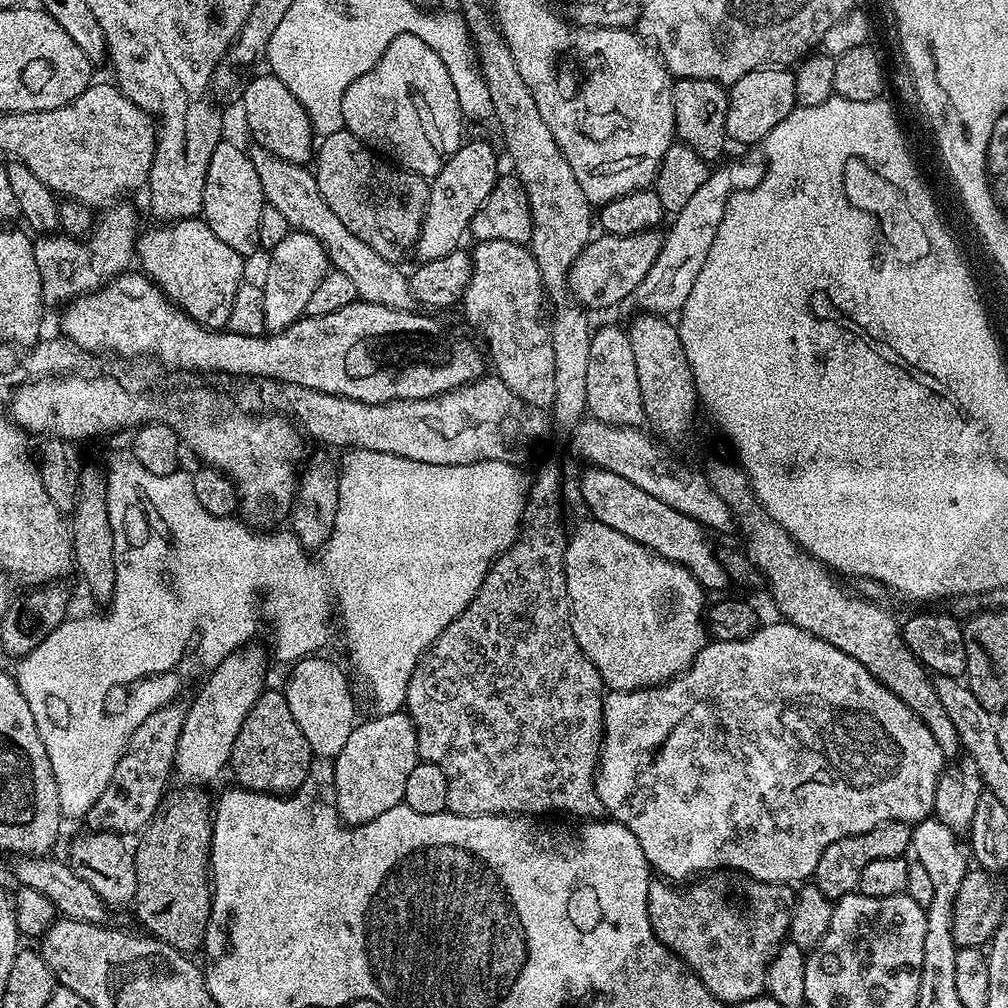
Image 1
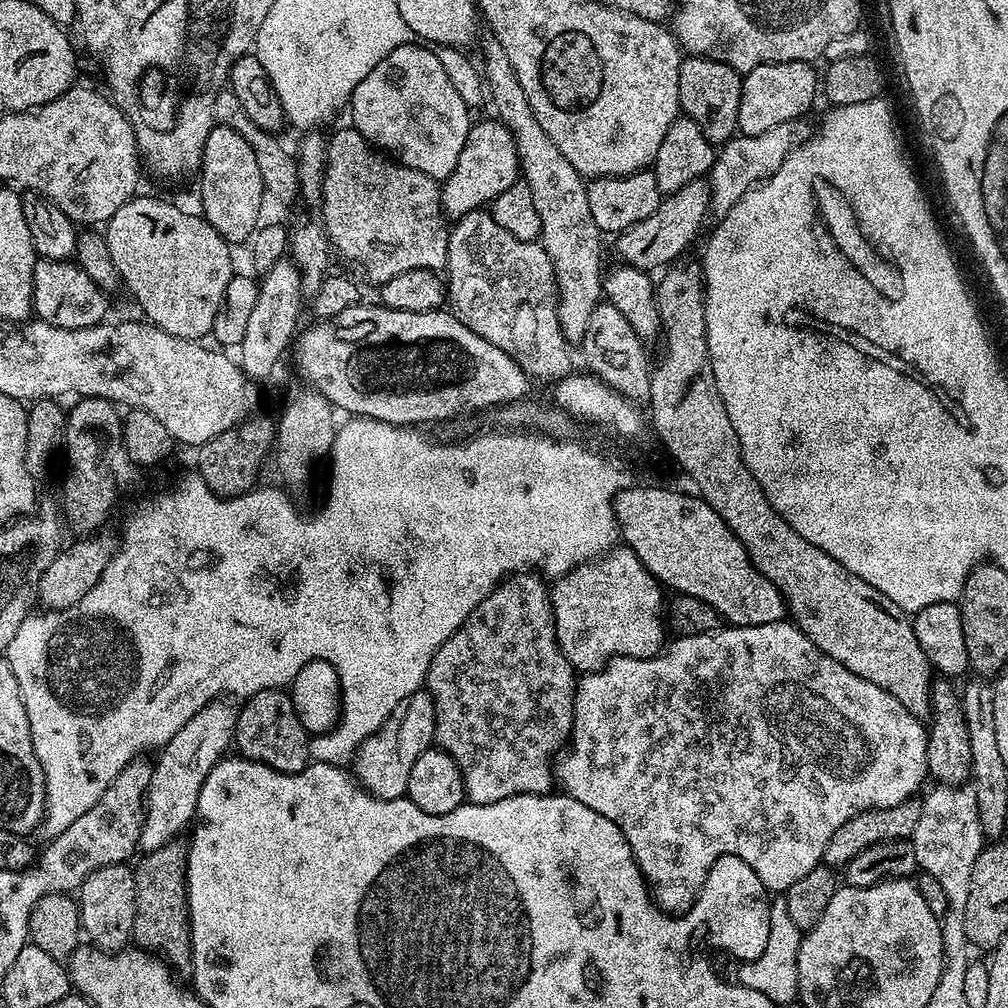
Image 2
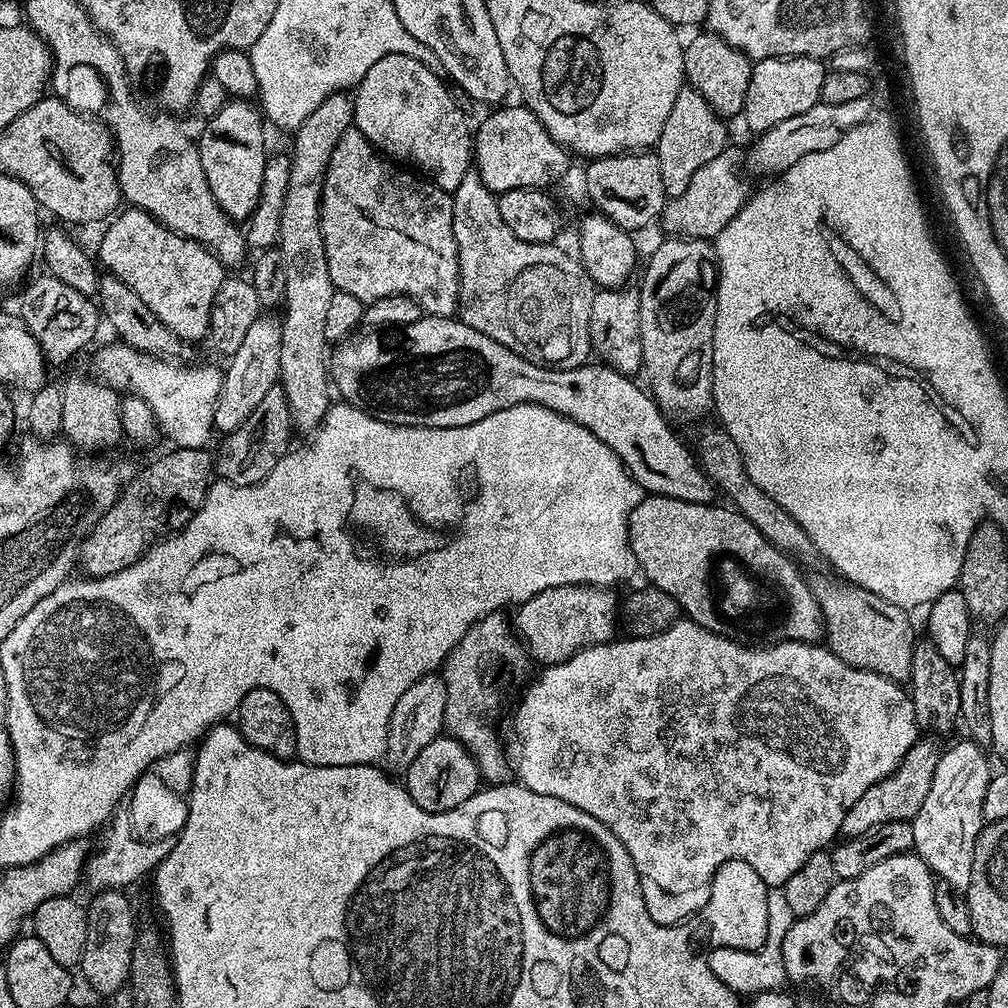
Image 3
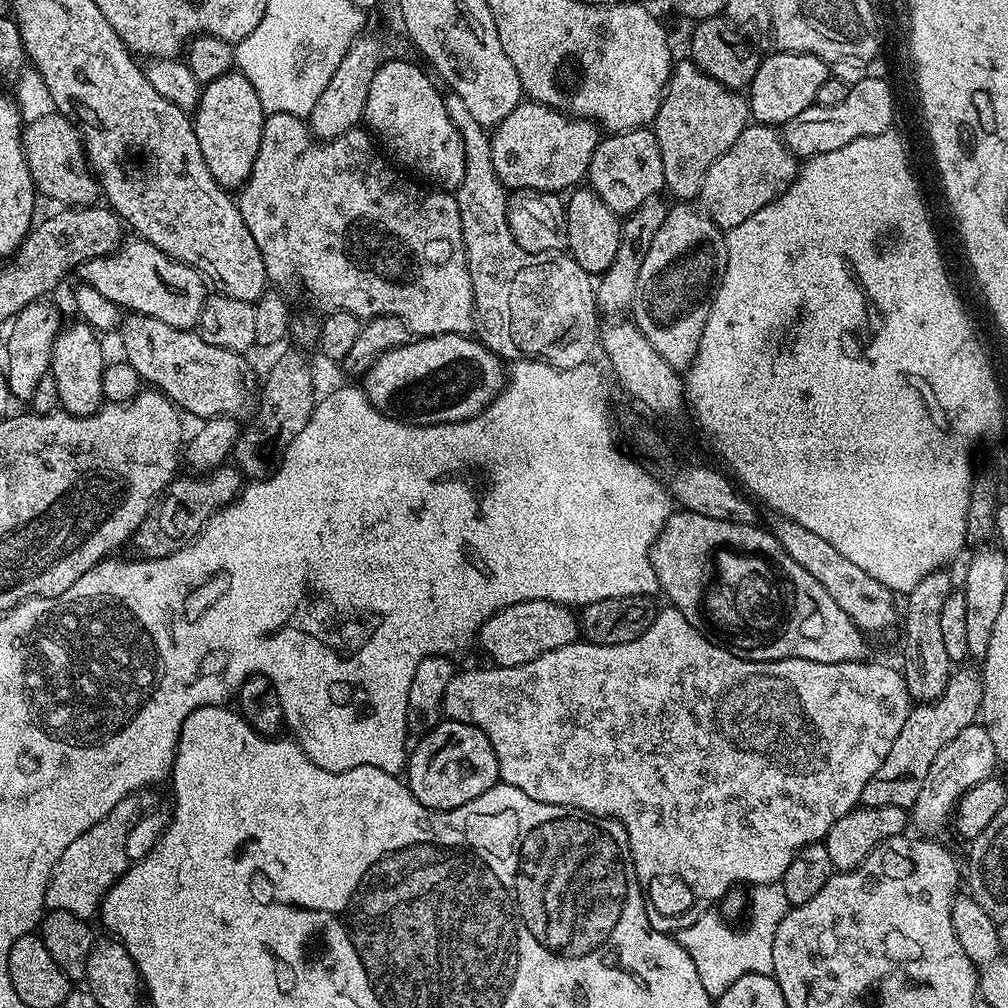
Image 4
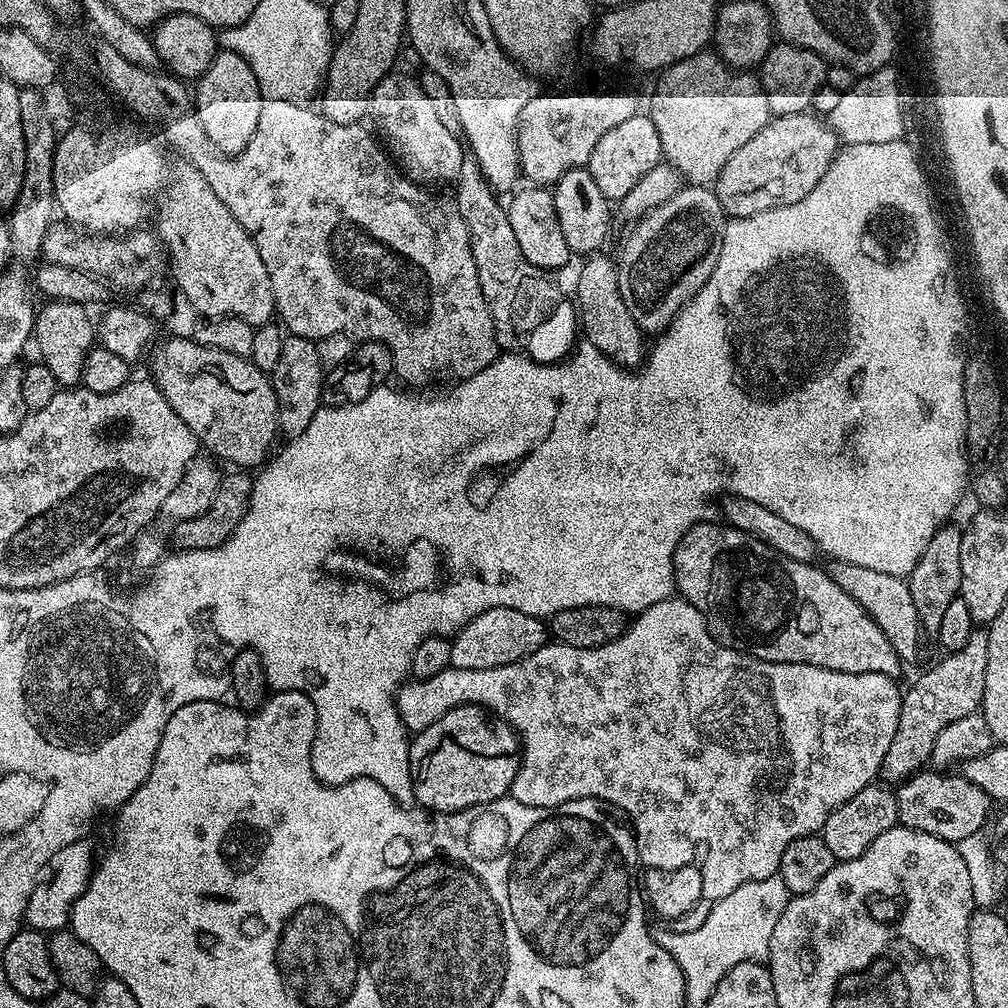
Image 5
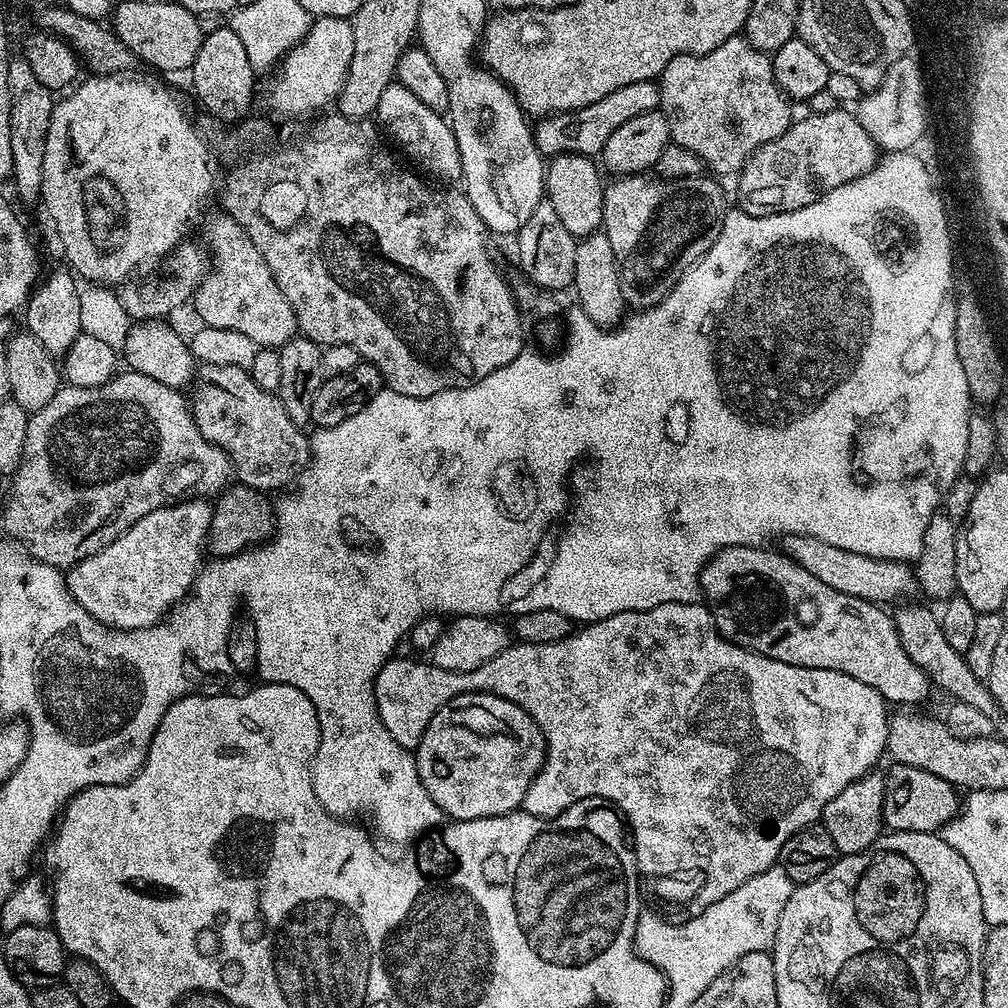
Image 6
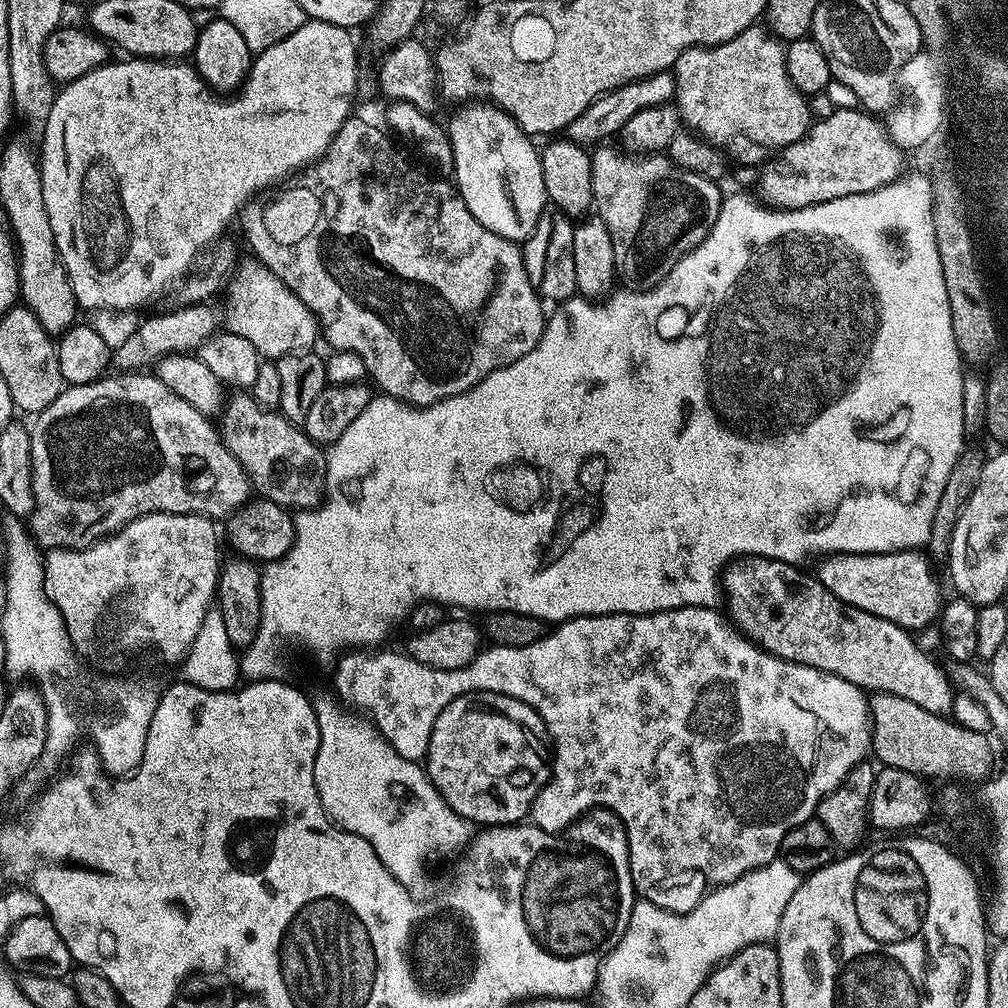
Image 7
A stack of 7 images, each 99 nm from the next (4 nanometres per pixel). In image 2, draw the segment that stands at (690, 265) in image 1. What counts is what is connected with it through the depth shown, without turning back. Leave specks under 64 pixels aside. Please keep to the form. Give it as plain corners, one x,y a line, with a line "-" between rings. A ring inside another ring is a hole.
804,118
782,122
782,126
774,126
774,130
757,136
737,134
723,145
717,151
716,161
707,179
708,187
712,190
711,215
716,218
725,216
734,206
734,202
741,200
750,189
770,179
778,170
778,166
786,162
788,153
795,150
800,144
806,143
808,137
813,135
813,125
808,125
808,122

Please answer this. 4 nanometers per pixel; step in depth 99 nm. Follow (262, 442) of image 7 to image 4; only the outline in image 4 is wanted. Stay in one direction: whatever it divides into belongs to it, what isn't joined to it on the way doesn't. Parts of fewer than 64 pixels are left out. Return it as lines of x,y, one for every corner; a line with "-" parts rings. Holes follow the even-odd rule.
127,313
123,317
118,334
124,350
122,354
128,364
134,366
134,370
138,371
140,378
147,385
164,393
181,411
205,420
223,415
238,416
243,410
244,403
248,400
248,388
244,385
244,358
239,353
210,345
193,329
169,326
158,318
136,313

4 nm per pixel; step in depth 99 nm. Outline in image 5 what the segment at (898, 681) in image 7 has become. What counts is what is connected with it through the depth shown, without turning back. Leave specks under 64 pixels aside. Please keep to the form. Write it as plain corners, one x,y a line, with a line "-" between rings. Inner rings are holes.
701,522
694,525
682,538
682,542
678,542
676,553
672,559
672,572
676,575
675,591
701,612
708,624
709,632
715,636
718,643
766,662
809,664
826,670
838,670
842,674
886,674
893,678
899,677
900,667
902,667
900,655
894,650
894,646
890,646
886,634
882,634
882,630
878,630
878,622
874,622
874,618
870,618
870,614
866,614
866,610
862,610
862,606
858,606
858,602
854,602
854,598
850,598
850,594
846,594
846,590
842,590
842,586
838,586
838,582
834,582
825,569
823,572
822,569
816,568
815,563
807,564
798,562
794,558
786,558
782,554
778,554
778,550
758,542
758,538
750,538
750,534
730,527
726,522
708,523

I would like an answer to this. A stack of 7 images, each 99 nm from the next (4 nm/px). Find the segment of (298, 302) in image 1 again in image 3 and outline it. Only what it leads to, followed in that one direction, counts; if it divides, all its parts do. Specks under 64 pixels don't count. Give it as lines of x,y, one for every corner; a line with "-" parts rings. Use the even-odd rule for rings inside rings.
262,314
250,326
244,335
238,350
233,356
227,357
228,369
223,369
222,390
214,410
214,425
221,428
221,433
233,432
250,414
254,414
254,406
262,402
262,398
271,388
277,387
280,379
280,322
272,314

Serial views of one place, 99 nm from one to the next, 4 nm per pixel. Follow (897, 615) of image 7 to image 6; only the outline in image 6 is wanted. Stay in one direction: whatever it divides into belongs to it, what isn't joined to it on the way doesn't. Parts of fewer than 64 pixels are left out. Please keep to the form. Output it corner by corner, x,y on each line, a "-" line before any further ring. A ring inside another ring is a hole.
788,534
783,537
784,555
792,559
798,566
810,570
814,578
826,582
826,586
838,590
842,594
850,594
854,598
869,600
871,604
881,606
895,605
907,601
917,595
916,574
911,563
902,560
879,560
862,554
854,554
850,550
842,550
838,546
830,546
830,542
822,542
822,538

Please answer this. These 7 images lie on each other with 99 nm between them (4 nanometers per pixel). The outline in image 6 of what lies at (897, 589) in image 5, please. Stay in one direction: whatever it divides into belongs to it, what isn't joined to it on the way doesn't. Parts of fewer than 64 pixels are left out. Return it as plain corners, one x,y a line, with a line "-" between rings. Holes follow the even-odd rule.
904,602
895,609
894,619
902,648
910,654
910,660
928,675
929,681
936,684
958,704
975,706
982,714
992,716
996,708
996,700
990,694
987,683
978,679
974,670
968,665
965,653
954,650
950,642
946,642
946,634
942,634
939,615
935,611
923,608
916,602

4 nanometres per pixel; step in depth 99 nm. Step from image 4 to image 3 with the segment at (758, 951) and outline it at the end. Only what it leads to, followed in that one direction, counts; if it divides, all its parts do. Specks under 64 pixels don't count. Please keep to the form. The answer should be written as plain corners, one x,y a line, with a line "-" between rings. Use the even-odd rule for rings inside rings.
783,887
771,889
769,894
769,933
765,945
759,952
713,948
707,953
706,959
710,970
714,970
714,978
722,982
731,992
743,994
751,998
757,992
774,992
785,987
788,975
782,958
782,944
793,922
793,914
786,903

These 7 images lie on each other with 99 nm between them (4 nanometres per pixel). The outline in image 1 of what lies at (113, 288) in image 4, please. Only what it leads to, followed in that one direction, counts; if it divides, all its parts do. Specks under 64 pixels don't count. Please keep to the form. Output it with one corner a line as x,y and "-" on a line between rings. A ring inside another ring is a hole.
203,218
173,220
156,227
160,228
150,229
138,240
138,264
144,275
194,322
213,330
227,329
234,294
245,279
245,257
230,250

